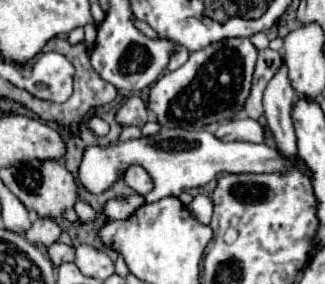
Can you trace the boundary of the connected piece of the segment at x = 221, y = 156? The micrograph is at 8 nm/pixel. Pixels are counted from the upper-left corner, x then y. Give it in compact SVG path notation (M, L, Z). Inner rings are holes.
M163 129L153 137L139 137L131 141L119 141L109 147L89 147L83 153L79 167L79 181L91 193L107 191L129 165L141 165L153 179L153 189L145 195L145 203L159 201L163 197L179 197L181 191L201 187L213 181L219 173L287 173L291 167L301 169L309 177L309 169L301 165L301 157L285 157L279 149L267 143L223 143L209 129Z

